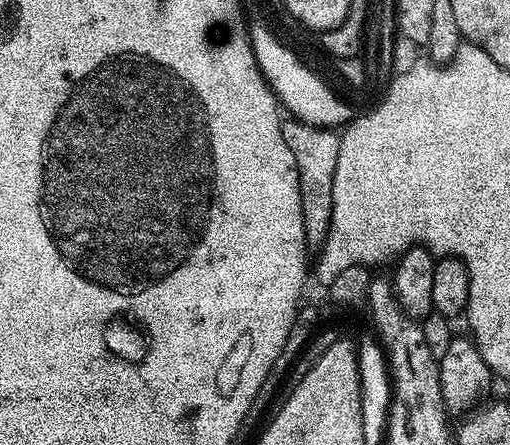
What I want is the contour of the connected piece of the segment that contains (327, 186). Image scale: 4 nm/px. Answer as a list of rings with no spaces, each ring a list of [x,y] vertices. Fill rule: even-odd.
[[[286,118],[281,124],[283,141],[295,156],[295,169],[299,173],[299,197],[303,205],[303,233],[310,248],[320,249],[327,241],[333,216],[333,186],[335,185],[335,165],[339,165],[339,145],[341,136],[328,127],[316,127],[302,123],[297,118]]]

